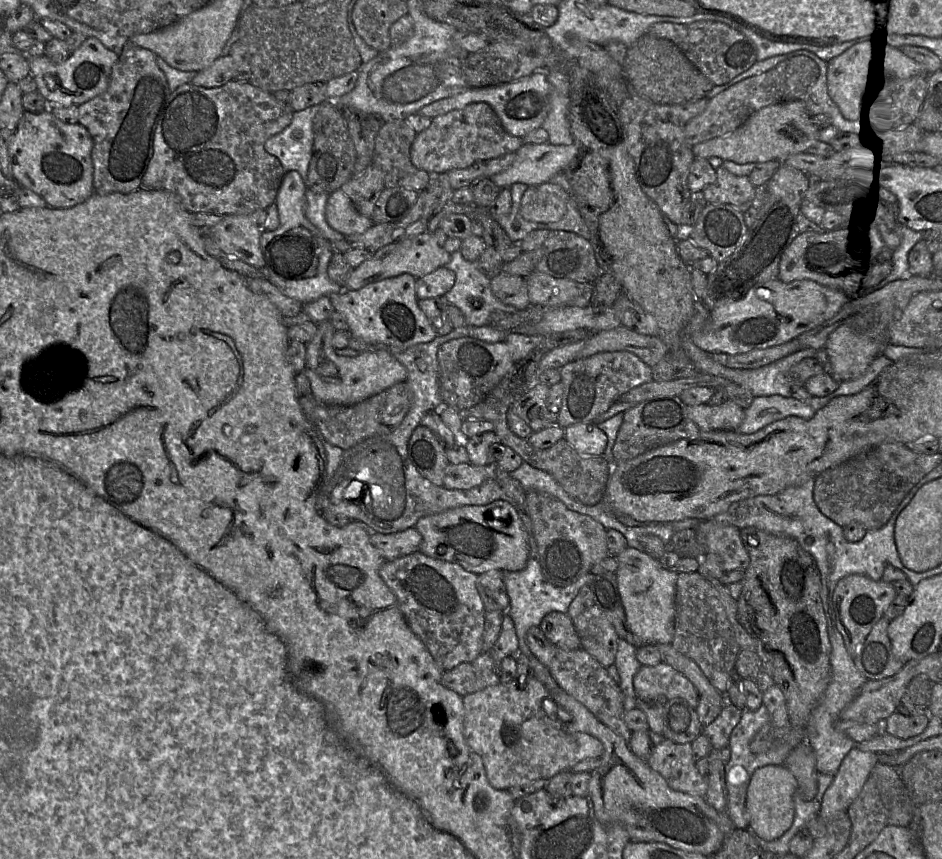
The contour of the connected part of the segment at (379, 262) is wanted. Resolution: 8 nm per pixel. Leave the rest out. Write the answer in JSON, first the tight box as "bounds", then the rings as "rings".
{"bounds":[344,231,450,290],"rings":[[[424,231],[408,239],[399,239],[372,252],[365,261],[353,268],[344,284],[344,290],[358,290],[367,284],[408,273],[416,279],[423,277],[450,260],[447,252],[434,239],[431,232]]]}

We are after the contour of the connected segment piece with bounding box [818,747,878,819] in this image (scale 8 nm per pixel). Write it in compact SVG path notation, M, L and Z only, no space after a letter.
M852 748L824 793L818 815L822 819L833 819L847 811L877 763L878 759L873 753Z

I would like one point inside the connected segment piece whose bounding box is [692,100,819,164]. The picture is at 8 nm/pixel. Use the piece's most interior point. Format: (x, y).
(773, 132)

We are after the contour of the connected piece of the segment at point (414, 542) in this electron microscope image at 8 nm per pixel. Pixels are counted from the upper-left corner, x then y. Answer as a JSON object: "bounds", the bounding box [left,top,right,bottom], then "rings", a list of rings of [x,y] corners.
{"bounds":[370,527,422,561],"rings":[[[410,527],[392,534],[372,532],[370,541],[385,561],[390,561],[417,551],[420,552],[422,536],[415,527]]]}

